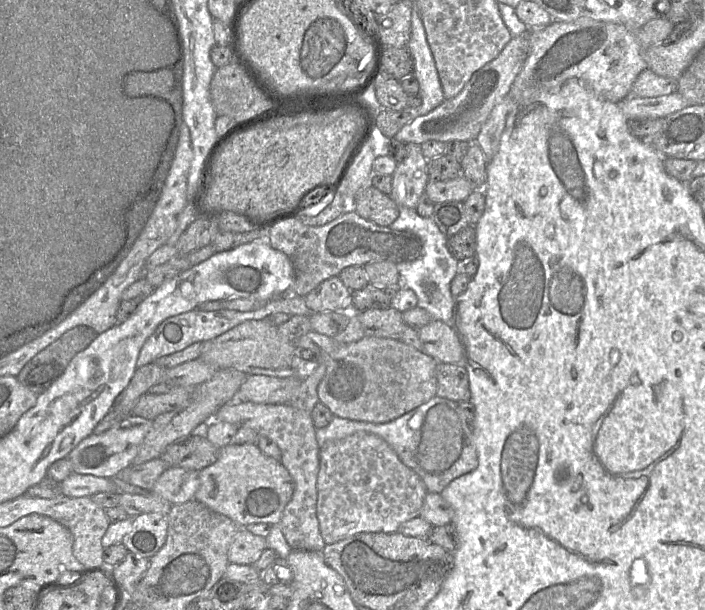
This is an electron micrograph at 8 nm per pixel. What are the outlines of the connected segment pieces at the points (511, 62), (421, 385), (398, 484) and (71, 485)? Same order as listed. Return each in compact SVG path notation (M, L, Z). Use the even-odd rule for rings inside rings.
M526 30L519 36L512 37L495 59L471 76L459 94L445 100L428 114L414 118L410 123L404 125L392 139L419 145L430 140L444 143L452 141L475 142L491 111L507 96L511 85L520 72L529 54L530 34L531 31Z
M310 330L298 339L296 346L300 350L320 351L326 370L317 389L318 398L334 416L355 421L388 423L427 402L437 393L438 362L401 340L365 336L353 343L340 344L334 338Z
M358 432L328 441L319 448L316 513L321 536L327 545L364 532L396 532L402 523L420 516L427 493L423 479L400 460L384 439L375 434Z
M71 473L60 483L62 494L69 497L91 497L100 492L121 493L110 479Z

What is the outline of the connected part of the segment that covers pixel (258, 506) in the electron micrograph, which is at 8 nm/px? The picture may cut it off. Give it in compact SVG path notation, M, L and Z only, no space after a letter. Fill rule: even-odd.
M233 443L219 449L217 460L199 471L199 487L194 499L212 511L227 516L240 527L255 523L279 525L284 508L291 500L293 491L293 479L280 461L263 454L256 444Z

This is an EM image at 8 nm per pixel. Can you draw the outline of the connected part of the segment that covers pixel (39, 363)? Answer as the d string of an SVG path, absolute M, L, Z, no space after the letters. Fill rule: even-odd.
M83 325L67 330L26 363L17 375L18 381L37 395L41 394L62 375L72 358L86 349L96 336L91 328Z

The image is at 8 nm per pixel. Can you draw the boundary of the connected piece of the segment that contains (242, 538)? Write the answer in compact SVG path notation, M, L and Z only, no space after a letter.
M240 528L230 543L228 561L233 564L251 565L266 548L265 537L254 535L246 528Z

